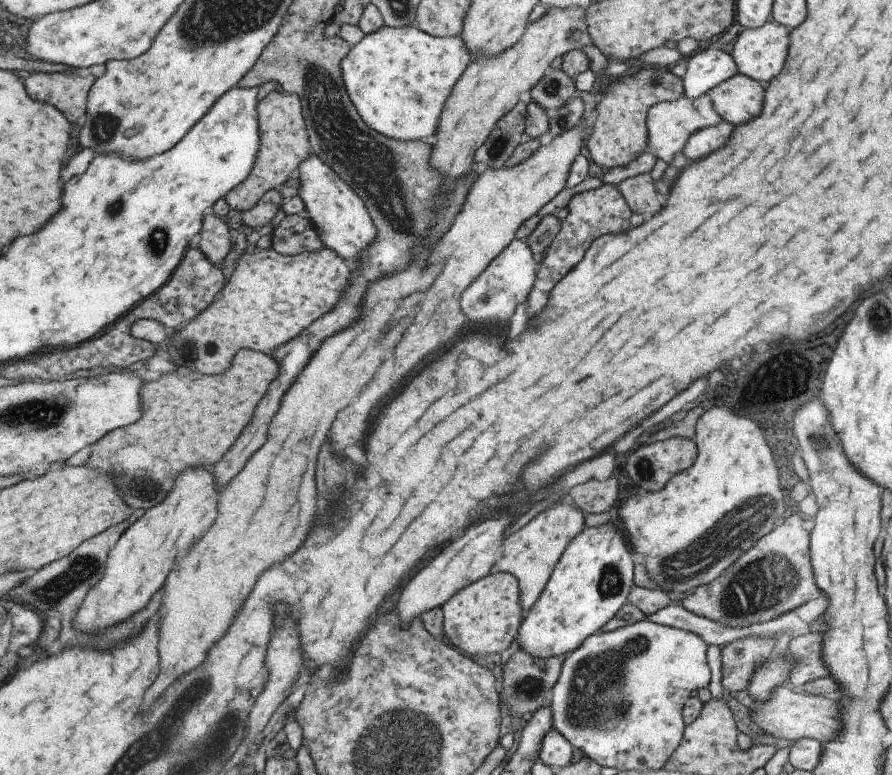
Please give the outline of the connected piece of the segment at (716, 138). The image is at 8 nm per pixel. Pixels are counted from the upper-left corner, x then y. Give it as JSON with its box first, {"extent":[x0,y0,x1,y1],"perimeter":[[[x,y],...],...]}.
{"extent":[681,121,733,160],"perimeter":[[[720,121],[714,126],[709,126],[709,128],[695,130],[689,136],[689,140],[685,142],[681,153],[687,160],[697,160],[697,158],[707,156],[709,152],[713,152],[713,150],[717,150],[717,148],[723,146],[723,142],[729,138],[731,126],[733,125]]]}

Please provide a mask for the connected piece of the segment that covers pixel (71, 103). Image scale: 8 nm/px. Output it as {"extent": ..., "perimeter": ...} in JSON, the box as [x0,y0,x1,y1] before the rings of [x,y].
{"extent":[27,73,98,123],"perimeter":[[[41,73],[32,74],[27,78],[27,88],[33,100],[49,102],[53,104],[71,122],[81,123],[88,111],[88,96],[95,86],[98,77],[90,74],[88,76],[73,76],[65,73]]]}

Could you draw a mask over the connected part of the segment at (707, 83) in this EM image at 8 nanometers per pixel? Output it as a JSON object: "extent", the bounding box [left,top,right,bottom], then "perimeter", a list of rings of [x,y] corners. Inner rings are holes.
{"extent":[680,46,736,99],"perimeter":[[[711,46],[687,60],[687,68],[680,78],[682,95],[697,99],[736,73],[730,54]]]}

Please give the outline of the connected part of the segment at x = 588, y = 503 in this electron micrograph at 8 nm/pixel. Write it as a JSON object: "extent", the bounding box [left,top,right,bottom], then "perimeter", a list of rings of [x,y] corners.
{"extent":[566,478,618,514],"perimeter":[[[615,478],[597,482],[589,480],[585,484],[567,489],[566,499],[579,508],[580,513],[601,514],[617,504],[618,485]]]}

